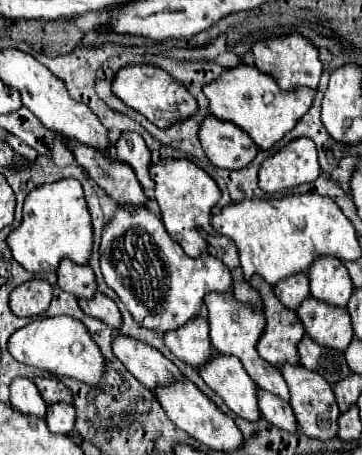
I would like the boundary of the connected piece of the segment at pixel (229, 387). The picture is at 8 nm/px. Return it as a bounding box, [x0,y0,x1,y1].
[199,355,259,421]

